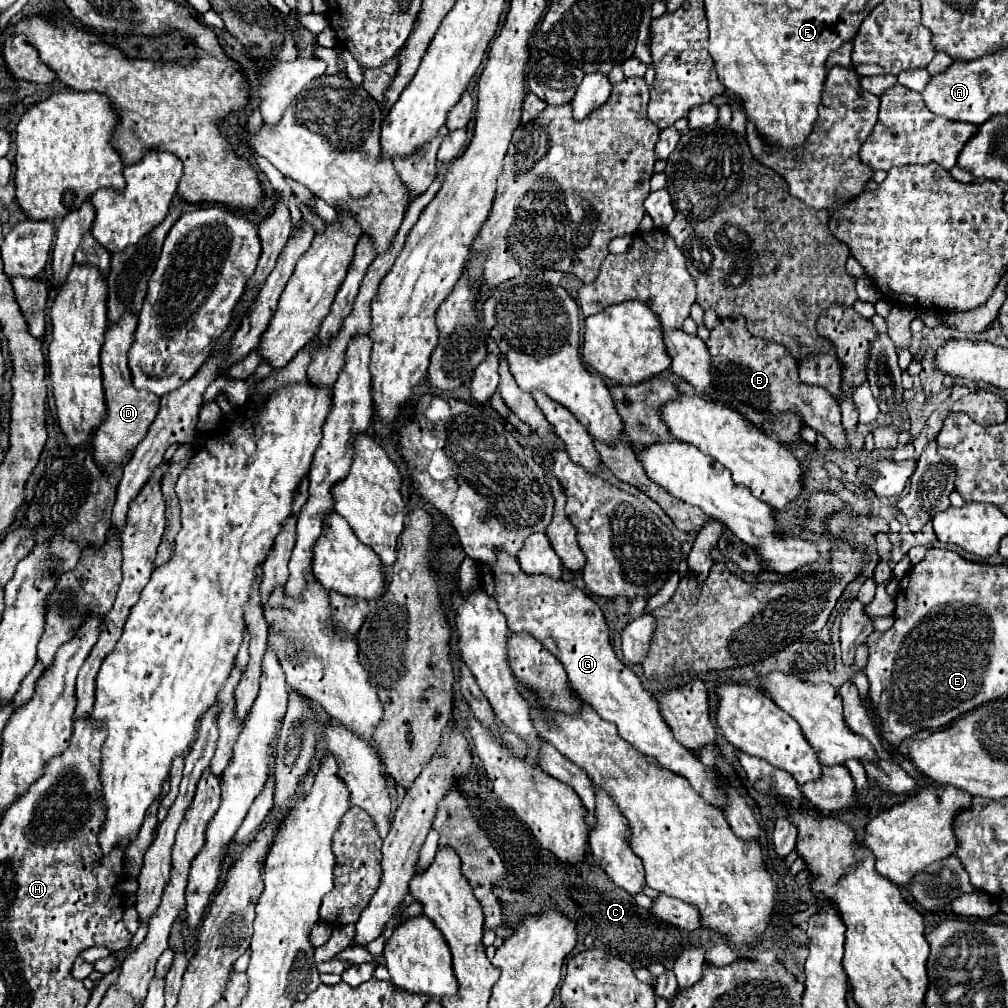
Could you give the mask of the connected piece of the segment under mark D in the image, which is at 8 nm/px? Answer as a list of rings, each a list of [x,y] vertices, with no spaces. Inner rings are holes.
[[[125,312],[115,324],[109,326],[105,334],[105,344],[101,350],[101,370],[103,370],[103,388],[105,388],[105,406],[107,406],[107,416],[103,424],[93,434],[93,448],[95,448],[95,460],[97,464],[111,472],[117,468],[127,452],[133,452],[137,444],[145,438],[151,422],[155,420],[159,412],[159,396],[153,392],[137,392],[131,384],[129,368],[127,368],[127,352],[133,344],[133,332],[137,328],[137,314]]]

